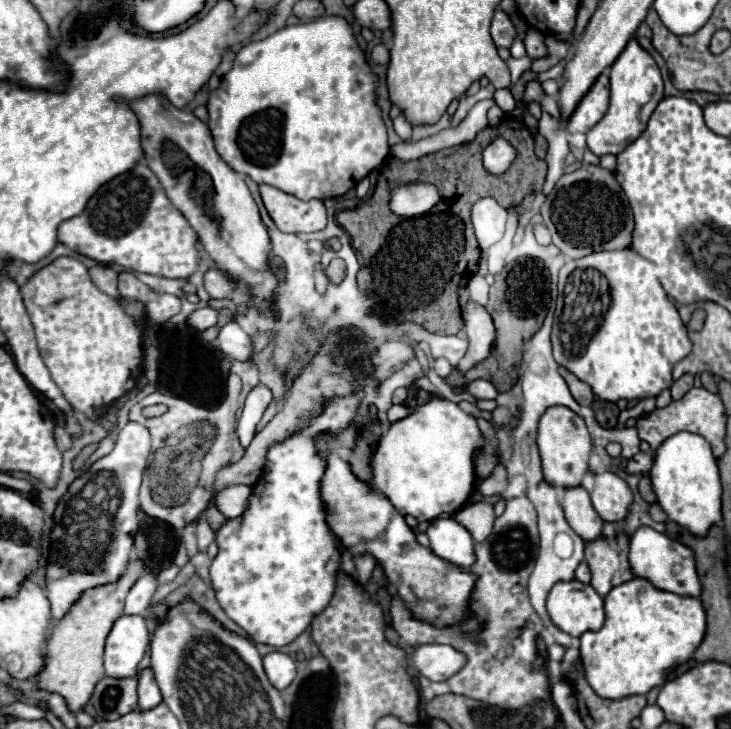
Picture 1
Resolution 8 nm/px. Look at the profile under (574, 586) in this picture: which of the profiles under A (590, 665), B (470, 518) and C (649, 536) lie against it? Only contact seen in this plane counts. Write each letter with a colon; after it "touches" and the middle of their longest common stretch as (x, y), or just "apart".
A: touches (604, 619)
B: apart
C: apart

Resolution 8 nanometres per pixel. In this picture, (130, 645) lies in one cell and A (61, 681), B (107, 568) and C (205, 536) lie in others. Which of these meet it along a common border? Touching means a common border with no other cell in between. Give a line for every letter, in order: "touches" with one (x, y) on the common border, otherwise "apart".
A: touches (105, 643)
B: apart
C: apart

